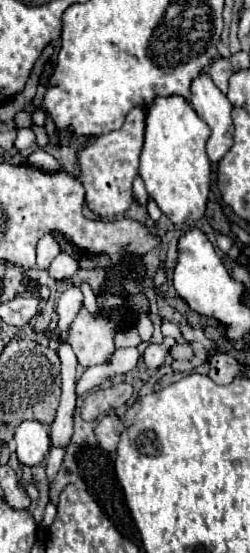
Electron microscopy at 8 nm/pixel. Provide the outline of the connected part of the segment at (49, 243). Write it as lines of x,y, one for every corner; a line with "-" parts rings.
46,235
38,241
38,257
36,257
36,267
38,269
48,269
54,257
60,253
60,245
52,235

